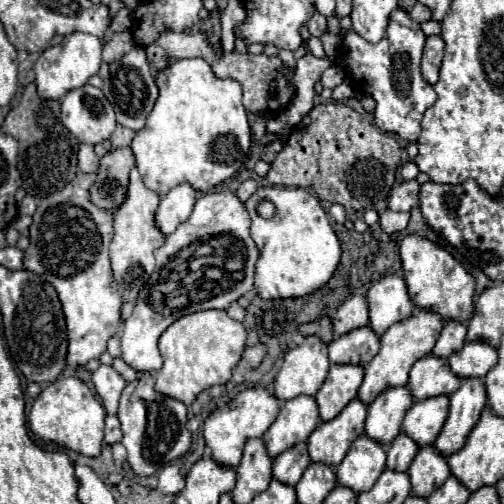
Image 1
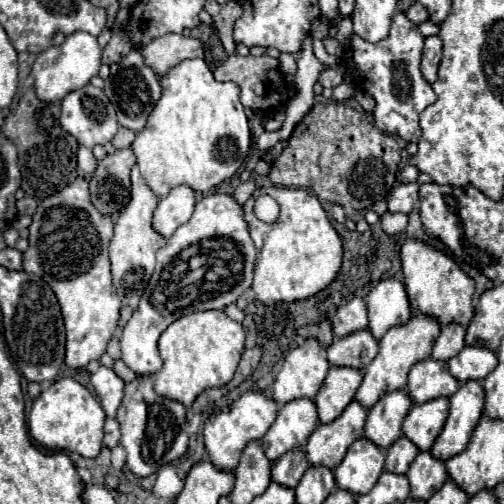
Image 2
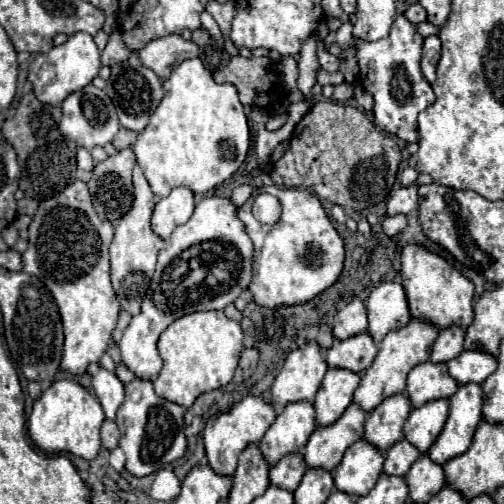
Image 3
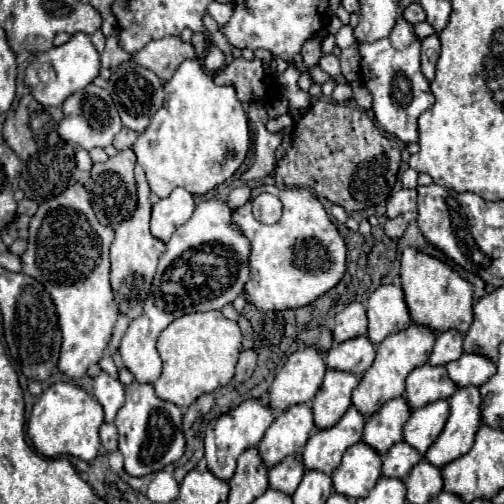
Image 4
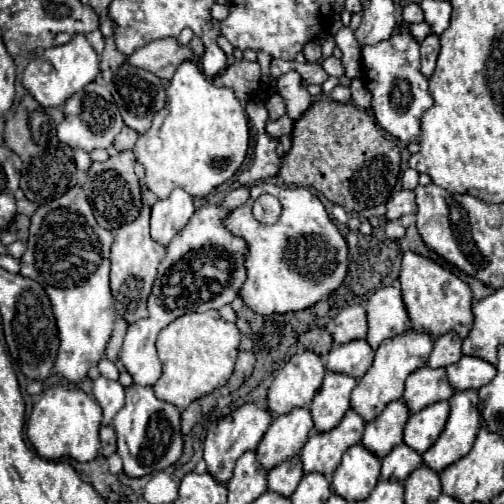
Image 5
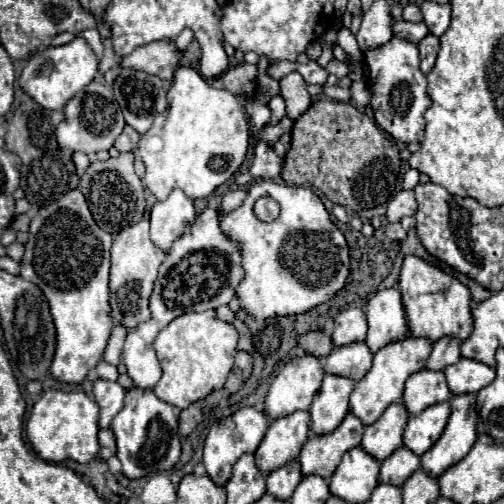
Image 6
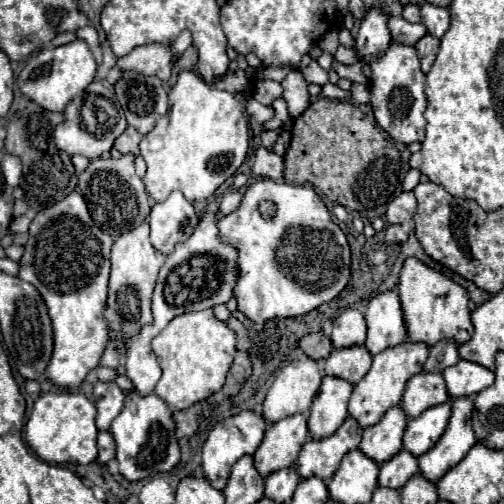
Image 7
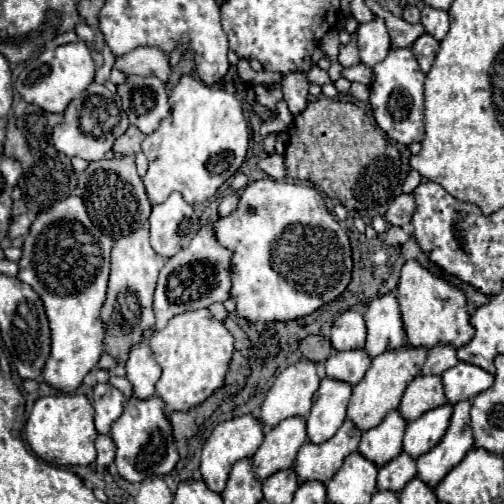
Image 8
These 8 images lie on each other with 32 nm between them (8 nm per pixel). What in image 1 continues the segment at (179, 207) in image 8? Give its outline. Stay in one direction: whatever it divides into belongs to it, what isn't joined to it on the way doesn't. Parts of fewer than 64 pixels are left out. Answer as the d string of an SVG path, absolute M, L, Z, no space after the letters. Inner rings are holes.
M182 182L176 188L172 188L160 202L156 212L156 224L164 234L172 234L180 222L184 222L196 202L196 190Z

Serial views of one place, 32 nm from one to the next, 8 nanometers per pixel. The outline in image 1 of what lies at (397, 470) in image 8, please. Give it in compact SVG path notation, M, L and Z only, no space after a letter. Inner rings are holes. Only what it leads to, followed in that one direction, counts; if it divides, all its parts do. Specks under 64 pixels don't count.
M402 432L402 434L388 446L386 466L388 466L388 468L396 468L396 470L400 470L400 472L406 472L408 466L410 466L410 462L414 460L416 452L418 452L418 444L416 444L410 436L406 436L406 434Z

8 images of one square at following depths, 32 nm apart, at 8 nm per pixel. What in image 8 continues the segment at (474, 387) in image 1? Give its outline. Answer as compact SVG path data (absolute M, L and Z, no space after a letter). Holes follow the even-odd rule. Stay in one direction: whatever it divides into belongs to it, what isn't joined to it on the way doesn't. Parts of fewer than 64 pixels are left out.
M460 400L454 404L454 414L450 418L450 426L444 438L428 452L422 454L418 464L418 476L428 480L432 488L466 456L466 452L474 446L472 428L468 424L468 412L472 408L470 400Z

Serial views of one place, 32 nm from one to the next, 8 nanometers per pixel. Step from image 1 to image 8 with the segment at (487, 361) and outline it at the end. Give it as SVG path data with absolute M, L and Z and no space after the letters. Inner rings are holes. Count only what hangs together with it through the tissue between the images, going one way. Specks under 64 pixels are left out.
M458 362L454 368L448 368L442 374L444 380L444 392L448 396L448 402L454 404L458 400L470 400L476 394L488 390L492 386L494 374L486 372L480 366Z

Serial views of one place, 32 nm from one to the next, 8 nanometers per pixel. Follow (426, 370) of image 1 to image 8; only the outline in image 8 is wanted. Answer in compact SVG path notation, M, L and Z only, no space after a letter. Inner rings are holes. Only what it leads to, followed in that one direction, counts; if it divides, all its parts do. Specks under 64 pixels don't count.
M416 376L404 392L400 412L404 412L406 420L416 420L416 416L422 416L428 408L436 408L446 402L448 400L440 376Z

